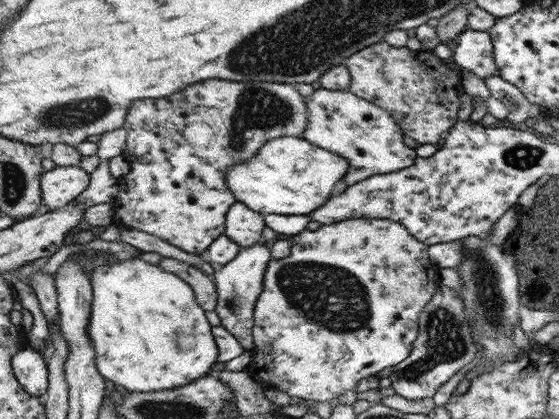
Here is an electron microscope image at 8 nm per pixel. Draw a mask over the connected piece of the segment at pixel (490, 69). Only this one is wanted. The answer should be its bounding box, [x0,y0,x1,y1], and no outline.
[453,29,499,81]

